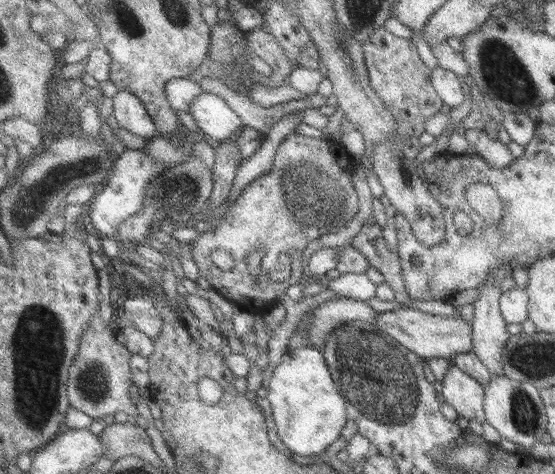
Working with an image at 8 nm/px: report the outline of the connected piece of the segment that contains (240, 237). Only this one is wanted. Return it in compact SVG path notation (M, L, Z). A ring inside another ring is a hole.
M291 132L289 136L278 146L275 160L268 173L259 176L250 182L240 194L235 204L230 208L227 216L223 220L217 221L210 227L205 227L203 233L197 237L197 241L191 241L191 254L199 269L200 278L205 278L210 287L220 293L232 304L241 304L249 310L249 300L261 308L261 302L271 302L278 300L279 296L286 294L289 286L298 284L303 279L303 261L305 248L309 242L317 240L323 234L331 234L339 229L347 227L349 222L359 213L358 192L355 191L353 178L355 161L347 154L345 148L340 145L329 143L324 138L315 140L301 136L299 133ZM265 249L266 255L262 262L261 275L253 275L250 270L250 262L247 261L249 254ZM213 250L225 250L233 260L234 267L227 271L219 270L213 260L211 252ZM281 253L288 254L292 262L292 276L287 281L275 282L269 278L269 272L275 270L278 265L278 258Z

